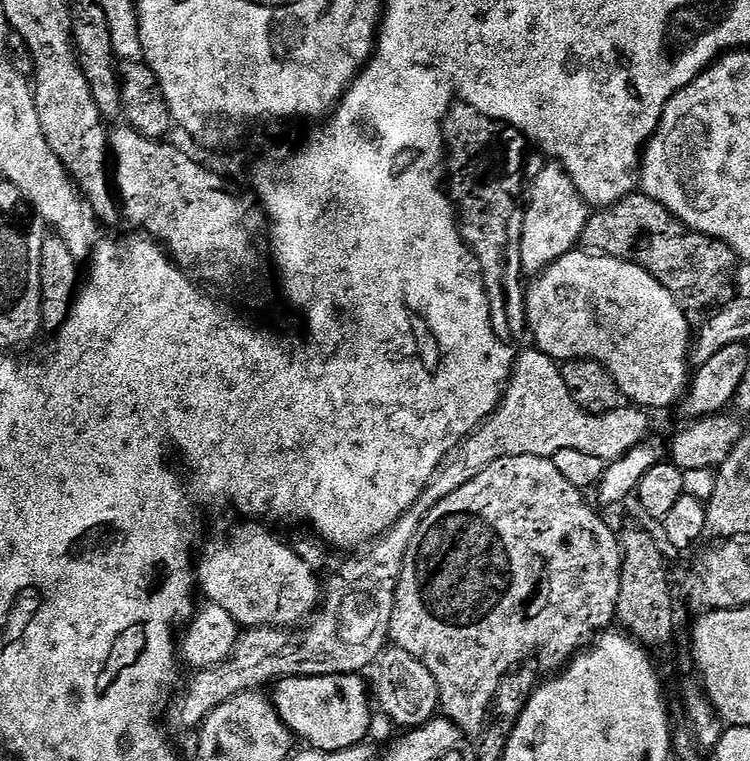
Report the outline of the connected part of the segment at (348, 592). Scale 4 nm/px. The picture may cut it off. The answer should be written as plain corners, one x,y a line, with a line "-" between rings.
531,350
532,352
521,351
516,357
516,365
512,368
512,377
508,379
508,387
504,389
504,397
500,400
500,404
493,410
491,416
476,429
475,432
469,434
465,440
455,448
455,450
449,455
448,459
444,461
440,466
439,472
436,477
433,478
428,484
428,488
420,497
415,506
401,518
400,521
391,528
388,533
380,537
375,541
363,553
364,556
361,560
352,560
356,558
348,558
344,565
333,574
329,580
326,580
326,591
322,596
322,603
318,611
307,621
306,626
301,627
299,630
281,630
279,628
249,628
241,635
240,640
236,643
236,647
233,648
231,656
221,659
215,666
208,666
205,672
200,672
192,681
188,684
188,689
184,692
184,697
180,701
177,699
174,704
174,712
176,708
176,724
180,728
192,728
192,730
199,729
203,724
207,716
212,713
215,708
222,706
222,702
230,702
230,698
234,698
238,694
246,694
247,692
255,692
263,689
263,684
271,685
273,682
279,682
286,678
302,678
303,676
355,676
363,673
363,668
368,668
377,663
380,657
384,655
386,649
390,644
390,637
388,631
390,630
390,622
392,621
392,615
394,614
394,602
396,601
396,591
398,590
398,582
402,578
402,570
404,569
404,563
406,562
406,554
410,550
410,544
414,542
414,536
418,534
418,528
421,522
424,520
424,515
432,509
438,502
442,502
442,498
446,498
450,494
454,494
454,490
458,490
458,486
466,486
466,482
470,482
470,478
478,478
478,474
482,474
482,470
486,470
486,466
490,466
490,462
494,462
498,458
518,458
519,456
546,456
551,458
554,454
558,454
558,450
582,450
582,454
594,454
594,458
602,458
605,462
611,462
622,458
628,451
634,450
639,444
649,439
652,424
648,421
649,413
645,409
639,406
621,406
616,408
612,412
607,412
604,416
595,416
590,414
586,410
582,410
582,406
578,406
578,402
574,402
574,398
570,398
570,390
566,390
566,382
562,378
560,373
561,365
555,360
551,360
545,352
539,350

